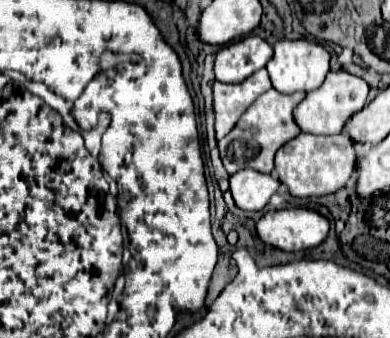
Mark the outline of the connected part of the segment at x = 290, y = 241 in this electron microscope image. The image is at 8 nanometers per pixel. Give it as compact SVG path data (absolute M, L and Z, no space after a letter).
M306 208L270 210L256 224L264 244L284 252L316 248L328 234L330 224L324 216Z

